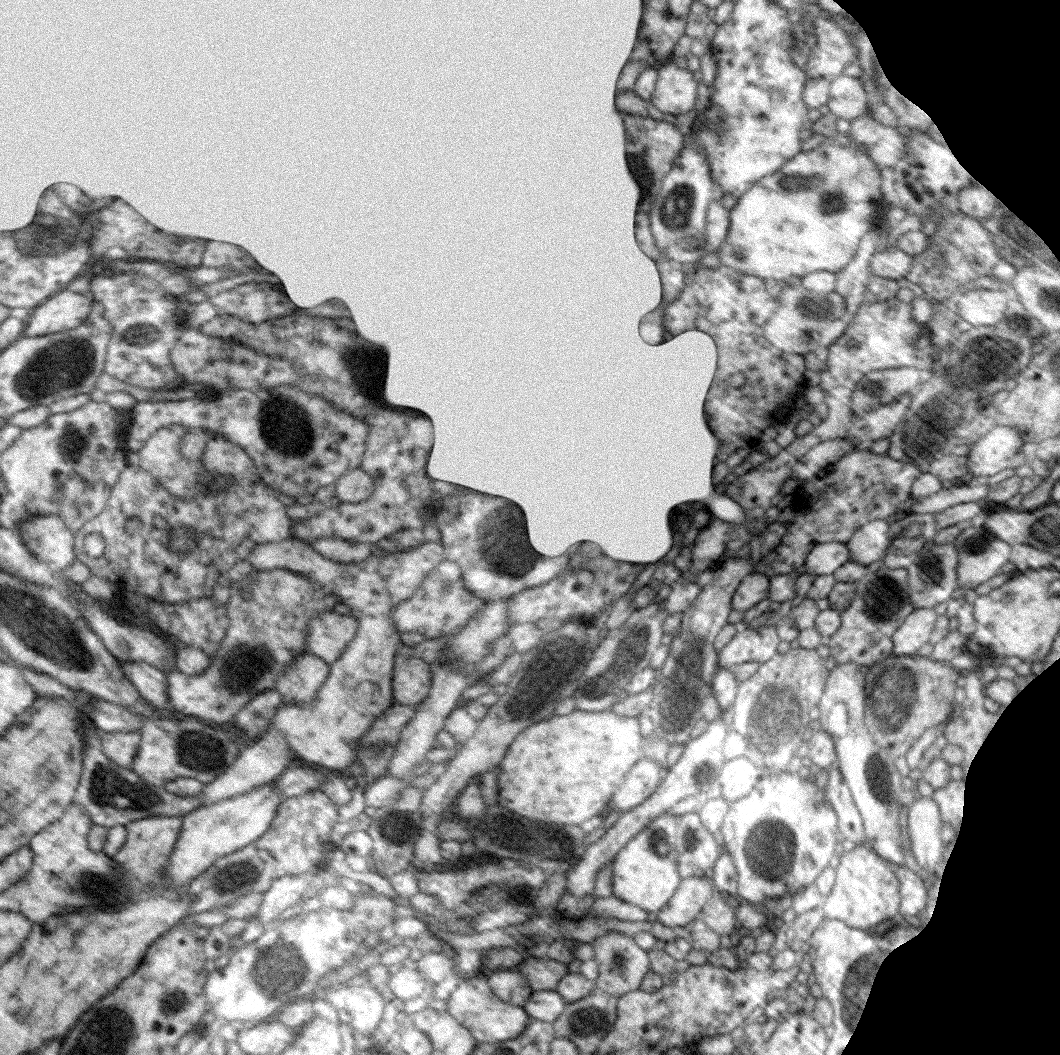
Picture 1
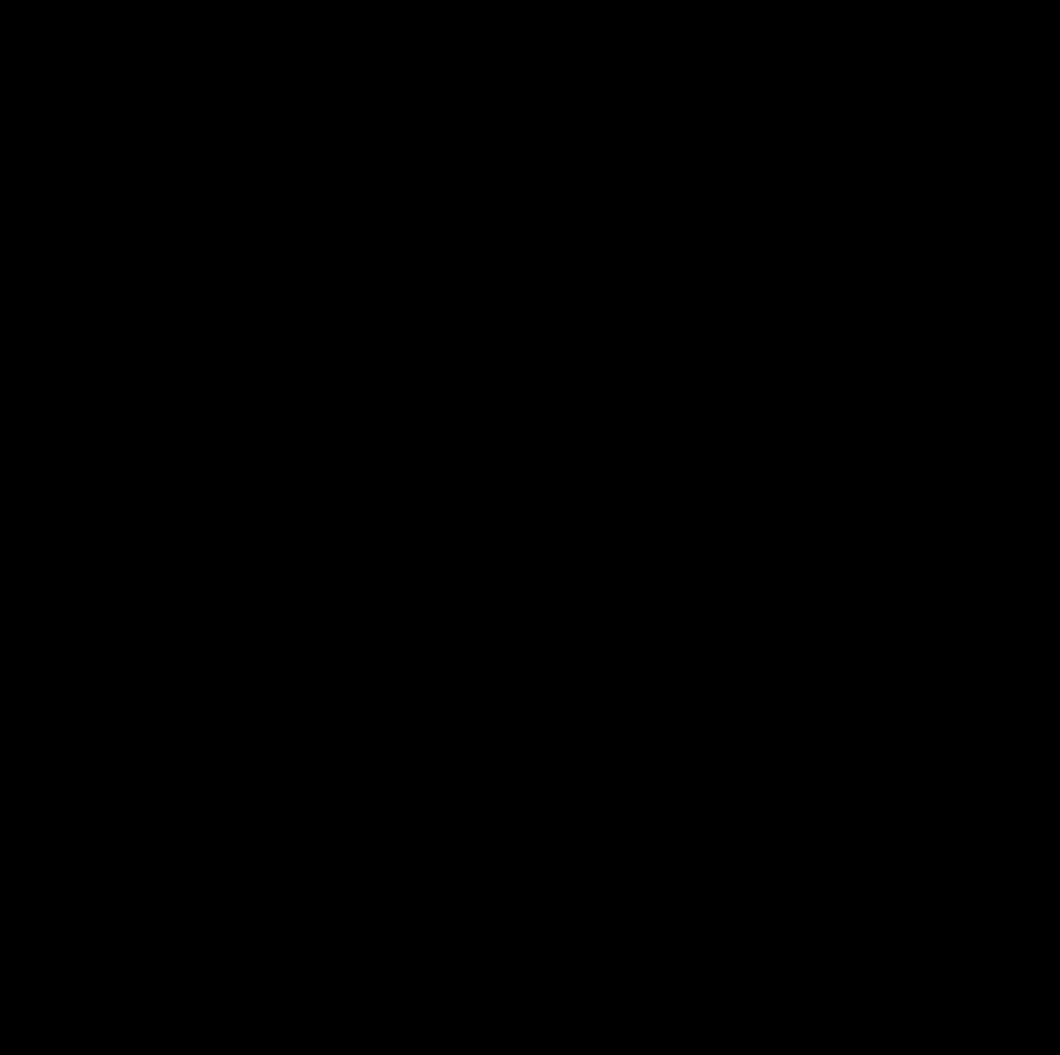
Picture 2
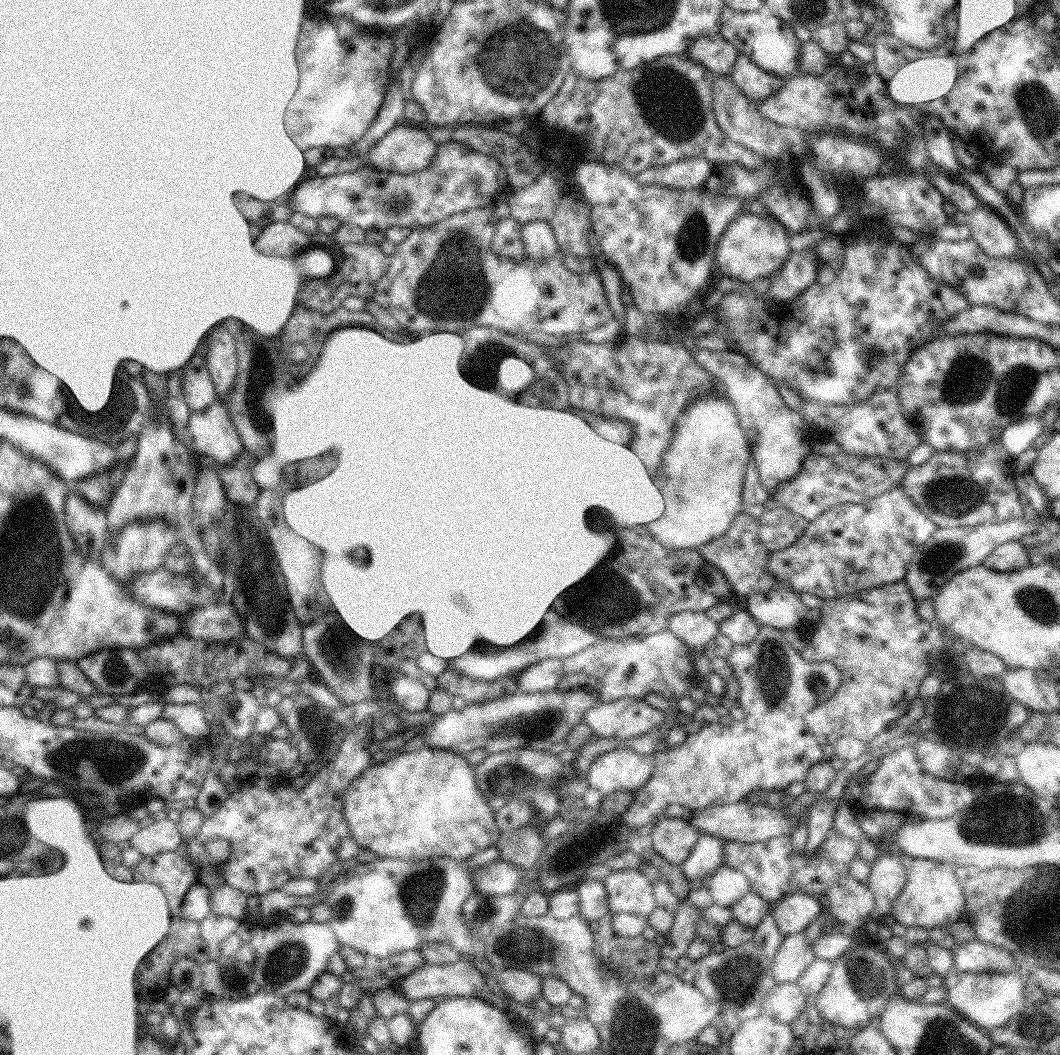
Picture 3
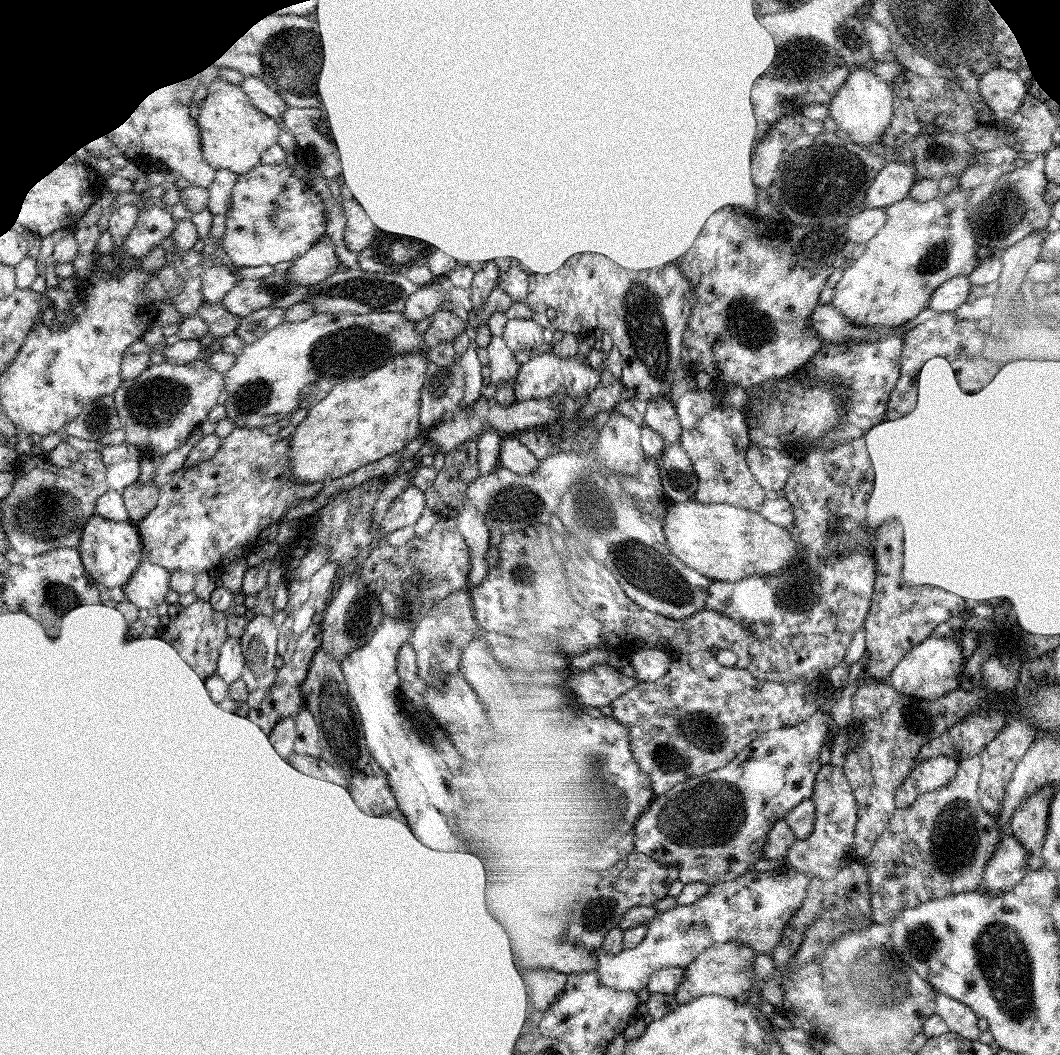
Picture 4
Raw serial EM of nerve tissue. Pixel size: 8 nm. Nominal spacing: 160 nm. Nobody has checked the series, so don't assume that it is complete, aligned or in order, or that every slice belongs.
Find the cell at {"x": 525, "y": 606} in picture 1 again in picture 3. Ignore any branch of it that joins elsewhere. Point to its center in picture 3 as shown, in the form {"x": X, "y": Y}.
{"x": 660, "y": 662}

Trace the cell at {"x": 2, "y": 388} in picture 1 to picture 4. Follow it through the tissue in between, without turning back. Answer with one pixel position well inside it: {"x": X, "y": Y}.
{"x": 751, "y": 908}

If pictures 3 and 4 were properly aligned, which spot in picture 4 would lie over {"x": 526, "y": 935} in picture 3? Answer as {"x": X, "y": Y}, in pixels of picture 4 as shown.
{"x": 402, "y": 265}

